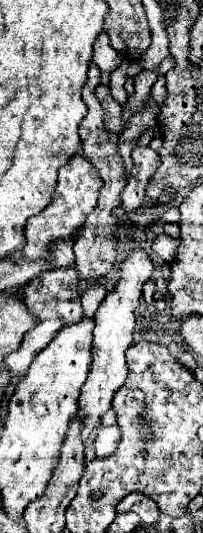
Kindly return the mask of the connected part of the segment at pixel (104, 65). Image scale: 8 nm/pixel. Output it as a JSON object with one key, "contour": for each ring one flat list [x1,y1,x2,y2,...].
{"contour":[[100,33,100,37,96,37,92,59,96,61,96,65,100,67,102,73,112,73,122,63,122,55,110,47,110,39,106,33]]}

